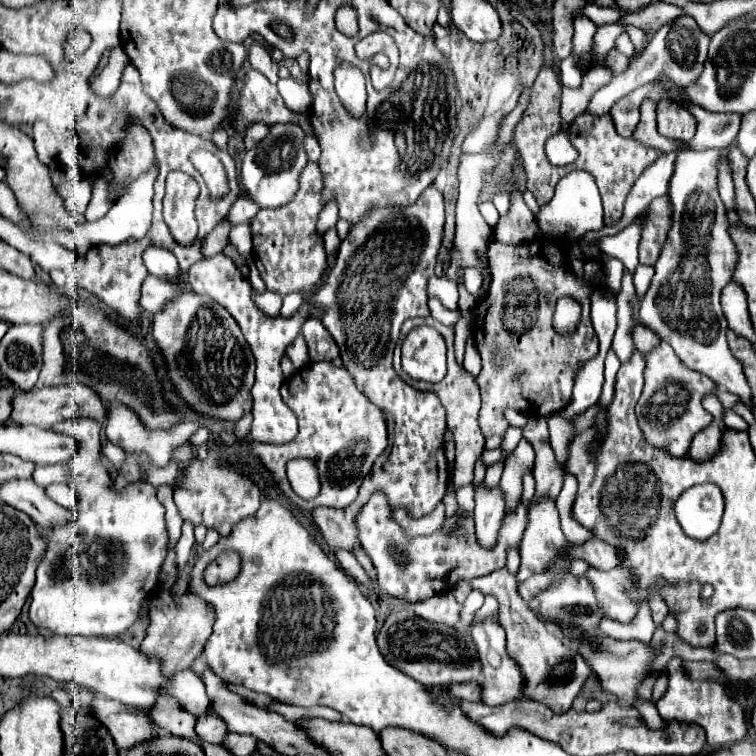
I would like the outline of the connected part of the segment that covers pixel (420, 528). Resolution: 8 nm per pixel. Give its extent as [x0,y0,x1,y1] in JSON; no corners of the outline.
[393,503,445,535]

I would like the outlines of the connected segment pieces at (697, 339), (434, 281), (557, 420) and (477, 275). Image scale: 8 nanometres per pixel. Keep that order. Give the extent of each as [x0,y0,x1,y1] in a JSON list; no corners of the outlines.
[[637,149,755,407],[427,277,459,309],[547,413,573,465],[463,268,482,297]]

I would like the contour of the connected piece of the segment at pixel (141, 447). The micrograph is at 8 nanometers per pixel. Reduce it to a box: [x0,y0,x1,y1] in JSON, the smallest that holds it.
[105,403,199,465]

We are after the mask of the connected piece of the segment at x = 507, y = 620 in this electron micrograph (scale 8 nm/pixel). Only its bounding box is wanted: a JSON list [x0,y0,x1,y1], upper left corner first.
[469,567,593,713]

